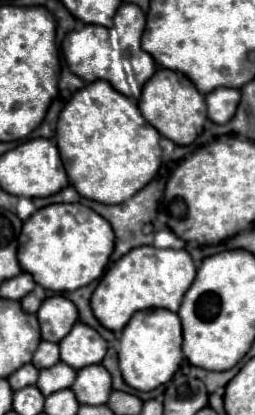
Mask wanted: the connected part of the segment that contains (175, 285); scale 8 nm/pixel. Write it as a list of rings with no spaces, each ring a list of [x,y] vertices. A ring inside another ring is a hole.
[[[138,246],[108,268],[92,294],[90,306],[104,328],[122,330],[124,324],[128,324],[130,316],[138,310],[166,308],[178,312],[182,296],[194,282],[194,276],[196,266],[186,250],[160,250],[154,246]]]

